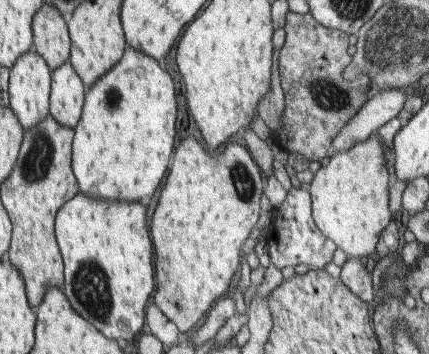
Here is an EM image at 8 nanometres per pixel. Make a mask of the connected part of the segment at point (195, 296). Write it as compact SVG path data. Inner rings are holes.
M188 137L177 147L172 160L168 183L160 191L160 199L152 215L152 241L156 243L156 295L154 304L184 333L200 323L206 311L228 291L232 277L238 273L240 256L249 244L250 232L261 217L260 197L268 183L246 145L226 143L216 151L206 151L194 137Z

